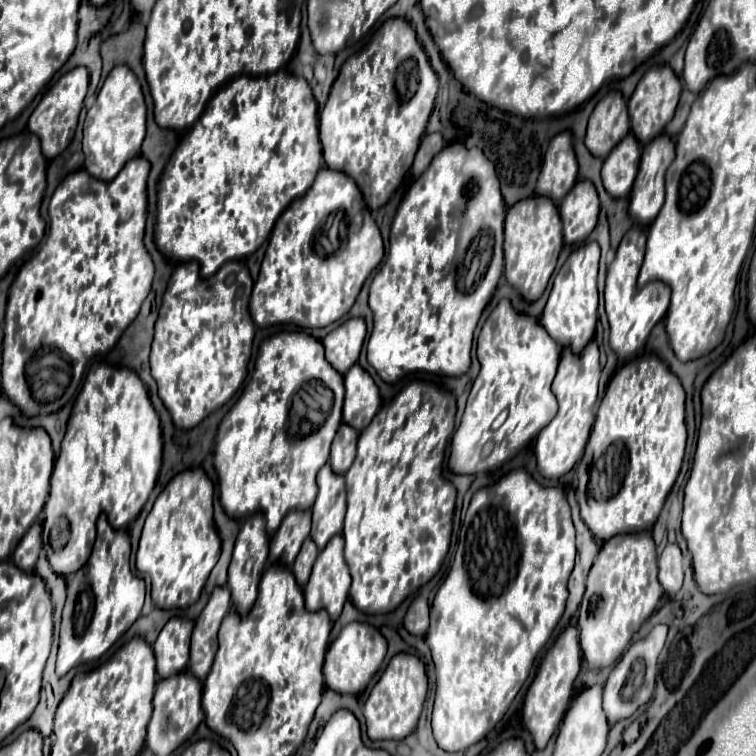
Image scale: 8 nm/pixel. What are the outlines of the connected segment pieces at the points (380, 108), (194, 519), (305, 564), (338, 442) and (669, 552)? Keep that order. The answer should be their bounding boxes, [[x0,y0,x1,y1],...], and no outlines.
[[320,18,438,210],[136,468,220,608],[292,538,318,588],[330,424,358,474],[658,544,684,598]]

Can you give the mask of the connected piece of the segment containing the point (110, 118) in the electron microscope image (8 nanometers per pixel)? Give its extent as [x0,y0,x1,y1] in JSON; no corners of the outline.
[82,66,146,182]

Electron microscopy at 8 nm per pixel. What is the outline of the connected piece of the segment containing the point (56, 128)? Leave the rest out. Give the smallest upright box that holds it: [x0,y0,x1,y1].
[28,66,88,160]

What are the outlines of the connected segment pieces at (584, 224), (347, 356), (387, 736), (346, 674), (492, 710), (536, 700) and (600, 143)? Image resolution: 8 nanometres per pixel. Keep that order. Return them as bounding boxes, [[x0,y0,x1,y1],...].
[[560,180,600,244],[322,318,366,374],[364,654,428,740],[324,622,386,694],[426,470,576,752],[522,626,582,750],[586,90,630,160]]

